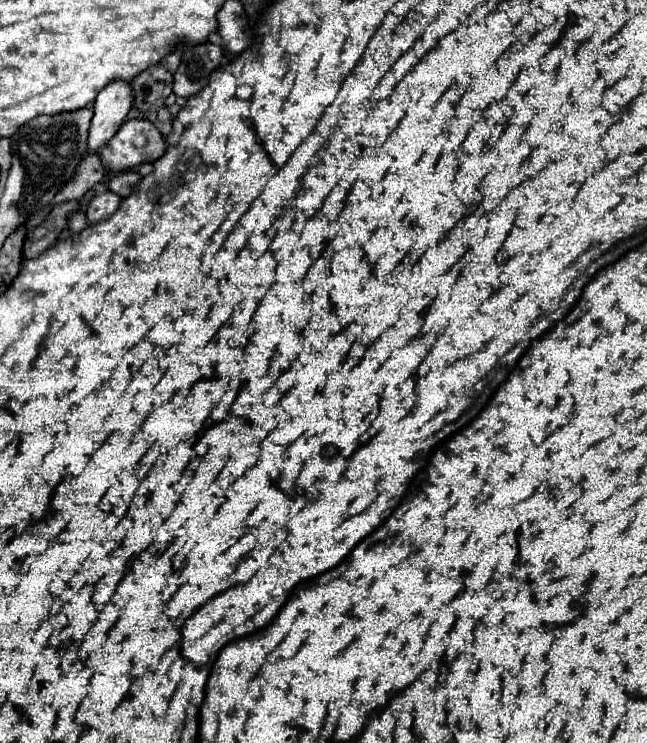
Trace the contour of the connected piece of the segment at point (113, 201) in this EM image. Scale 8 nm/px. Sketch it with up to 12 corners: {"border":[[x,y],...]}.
{"border":[[110,190],[94,196],[88,222],[110,218],[122,198]]}

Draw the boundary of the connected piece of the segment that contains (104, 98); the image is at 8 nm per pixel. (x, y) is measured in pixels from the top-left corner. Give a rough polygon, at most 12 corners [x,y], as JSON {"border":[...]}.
{"border":[[130,84],[106,86],[92,106],[86,154],[116,134],[132,108]]}

